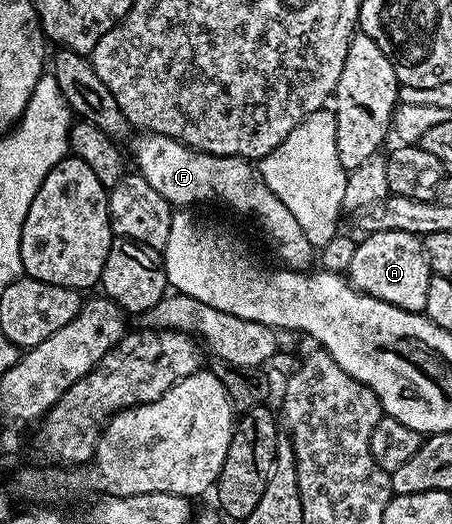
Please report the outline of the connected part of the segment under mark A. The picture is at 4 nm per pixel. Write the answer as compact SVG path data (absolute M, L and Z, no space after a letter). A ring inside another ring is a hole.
M379 231L358 240L347 280L354 289L412 313L424 310L431 274L422 238L407 231Z

